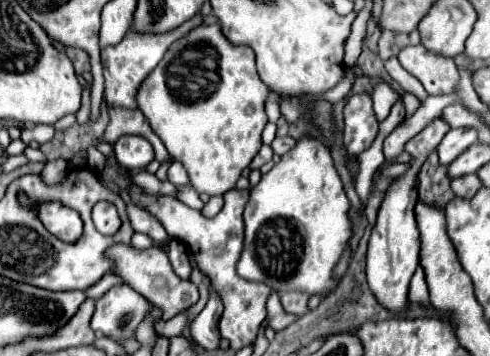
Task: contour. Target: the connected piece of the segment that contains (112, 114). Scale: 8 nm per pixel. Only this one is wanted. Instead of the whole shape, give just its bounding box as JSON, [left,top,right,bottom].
[97,109,171,163]

